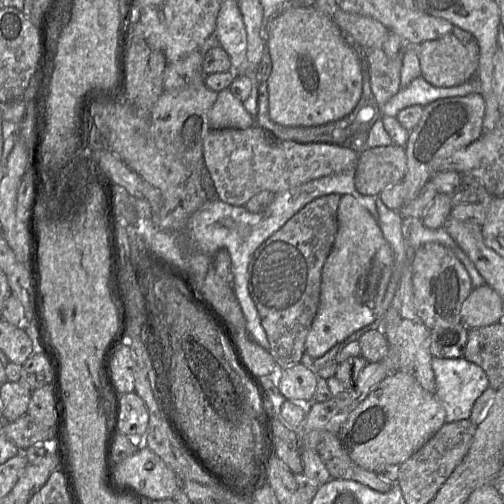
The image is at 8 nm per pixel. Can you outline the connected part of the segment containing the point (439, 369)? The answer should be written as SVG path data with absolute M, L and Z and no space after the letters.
M432 358L436 396L446 411L445 423L470 418L477 398L489 388L484 370L466 358Z

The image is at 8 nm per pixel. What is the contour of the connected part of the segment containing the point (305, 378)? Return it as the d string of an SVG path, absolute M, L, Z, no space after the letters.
M302 363L280 369L277 380L278 389L286 400L304 403L306 407L314 401L318 376Z

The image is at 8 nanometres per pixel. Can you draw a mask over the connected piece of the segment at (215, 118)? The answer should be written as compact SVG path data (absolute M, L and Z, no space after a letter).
M226 88L217 93L217 99L209 113L210 129L246 129L255 125L254 117L245 109L243 102Z

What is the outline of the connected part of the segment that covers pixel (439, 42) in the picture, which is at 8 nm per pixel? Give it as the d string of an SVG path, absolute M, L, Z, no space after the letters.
M452 33L418 46L421 76L436 87L454 87L472 80L479 67L476 40L463 44Z

